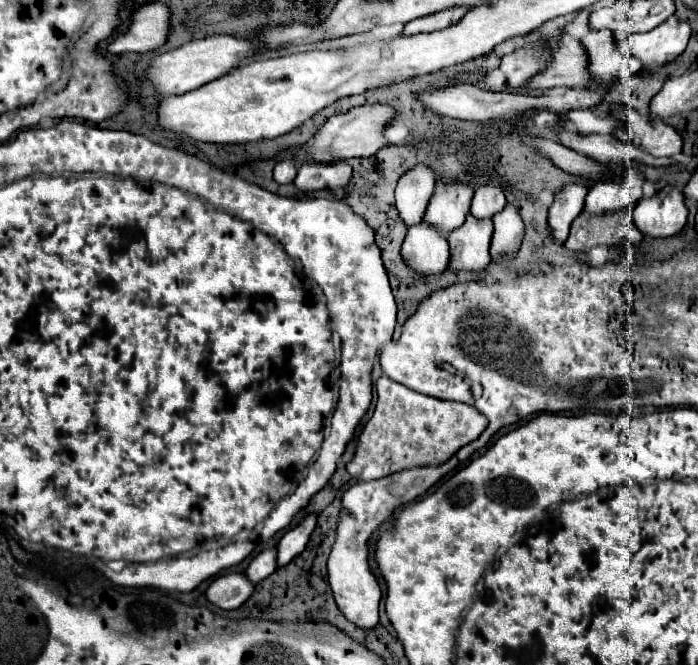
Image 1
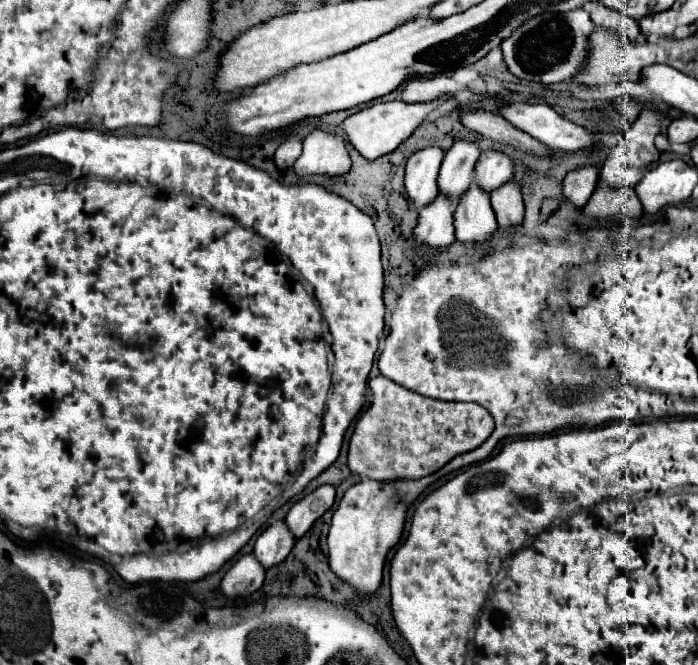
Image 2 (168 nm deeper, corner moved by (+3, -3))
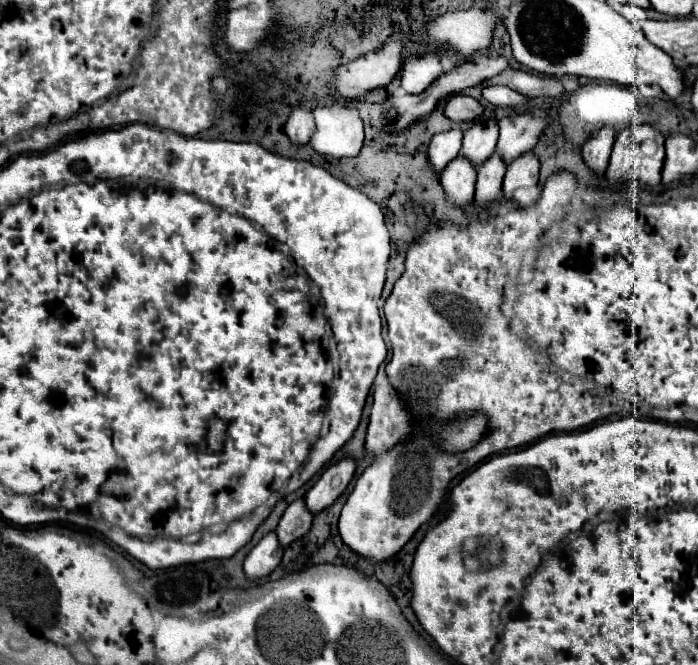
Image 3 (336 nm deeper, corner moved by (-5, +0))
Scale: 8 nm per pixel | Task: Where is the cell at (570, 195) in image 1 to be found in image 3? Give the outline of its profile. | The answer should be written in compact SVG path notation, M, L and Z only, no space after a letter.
M604 126L600 128L600 132L592 134L584 146L582 146L582 156L584 156L584 162L598 174L602 176L608 168L608 162L610 162L610 152L612 152L612 144L614 144L614 138L616 138L618 130L614 126Z

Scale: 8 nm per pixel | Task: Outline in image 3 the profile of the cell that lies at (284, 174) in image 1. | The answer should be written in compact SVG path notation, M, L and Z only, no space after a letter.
M296 106L286 122L286 134L294 144L306 144L310 142L314 130L314 116L304 106Z

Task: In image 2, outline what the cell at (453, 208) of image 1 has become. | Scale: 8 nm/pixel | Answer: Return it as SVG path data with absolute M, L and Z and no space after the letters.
M456 141L444 155L438 173L438 193L448 195L452 203L458 203L464 191L474 181L474 165L478 159L478 147L470 141Z

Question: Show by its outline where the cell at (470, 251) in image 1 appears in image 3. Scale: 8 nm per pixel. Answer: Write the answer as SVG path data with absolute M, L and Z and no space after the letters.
M494 152L480 168L476 180L476 204L484 206L502 194L502 178L506 174L506 164L498 152Z

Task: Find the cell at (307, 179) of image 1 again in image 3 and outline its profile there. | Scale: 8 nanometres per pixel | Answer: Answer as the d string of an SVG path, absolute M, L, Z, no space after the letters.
M320 106L314 110L314 118L316 118L316 128L310 144L314 146L316 152L334 158L356 156L360 152L364 142L364 124L354 106Z

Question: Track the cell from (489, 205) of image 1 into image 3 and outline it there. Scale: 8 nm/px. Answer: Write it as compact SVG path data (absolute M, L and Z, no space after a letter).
M532 108L514 116L506 116L498 124L500 140L496 152L500 152L500 156L508 164L538 144L538 138L548 126L548 112L542 108Z

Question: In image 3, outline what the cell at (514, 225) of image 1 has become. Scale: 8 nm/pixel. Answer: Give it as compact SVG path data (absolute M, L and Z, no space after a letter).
M526 152L524 156L512 160L504 176L504 188L502 188L504 196L512 198L512 192L520 186L536 186L538 170L540 170L540 160L534 152Z

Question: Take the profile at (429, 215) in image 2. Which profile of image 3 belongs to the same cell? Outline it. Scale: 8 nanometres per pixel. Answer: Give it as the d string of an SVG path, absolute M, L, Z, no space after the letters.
M456 156L448 168L440 174L440 184L444 186L448 198L464 208L474 198L474 184L476 184L476 166L468 162L464 156Z

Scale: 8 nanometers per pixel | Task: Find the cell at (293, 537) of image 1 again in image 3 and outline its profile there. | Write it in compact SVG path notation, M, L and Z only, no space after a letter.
M352 456L342 458L340 462L328 466L320 478L316 480L316 484L306 492L306 506L312 514L322 512L324 508L328 508L348 486L348 482L352 480L356 470L356 462Z

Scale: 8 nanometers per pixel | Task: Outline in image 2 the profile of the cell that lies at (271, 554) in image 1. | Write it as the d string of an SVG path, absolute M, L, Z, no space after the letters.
M278 521L274 525L270 525L258 539L254 545L254 557L260 561L260 565L264 569L270 569L278 563L282 563L290 549L294 547L296 539L290 535L288 527L284 525L284 521Z

